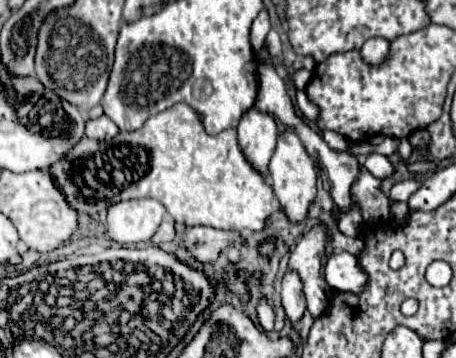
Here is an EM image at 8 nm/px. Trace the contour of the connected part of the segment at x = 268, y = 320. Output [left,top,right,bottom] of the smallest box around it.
[258,299,274,331]

